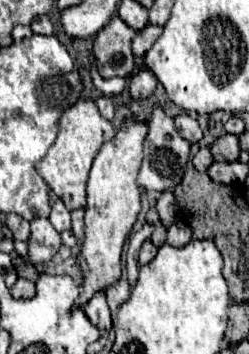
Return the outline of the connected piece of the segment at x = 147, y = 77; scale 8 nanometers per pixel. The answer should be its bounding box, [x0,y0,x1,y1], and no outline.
[129,70,157,98]

